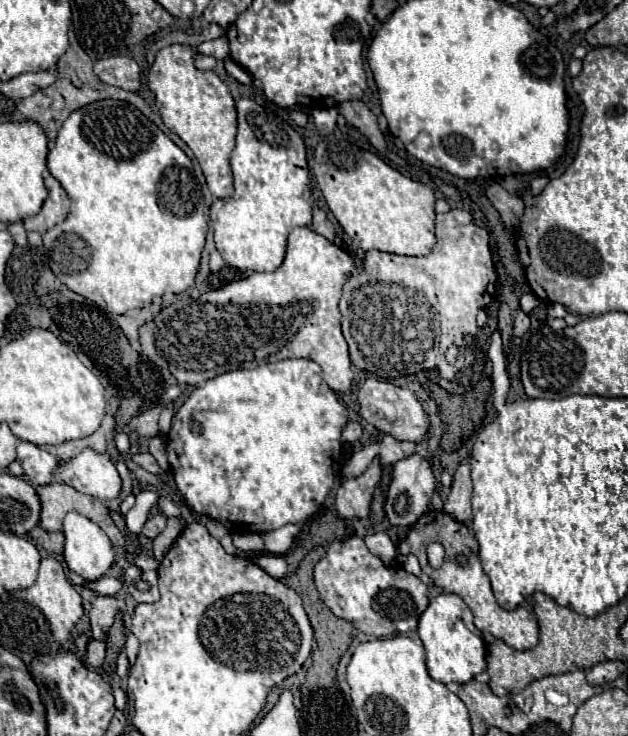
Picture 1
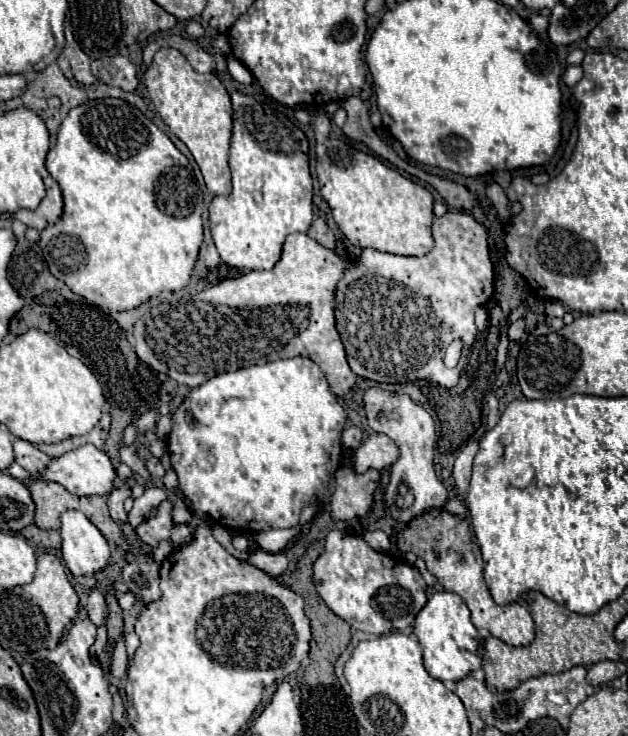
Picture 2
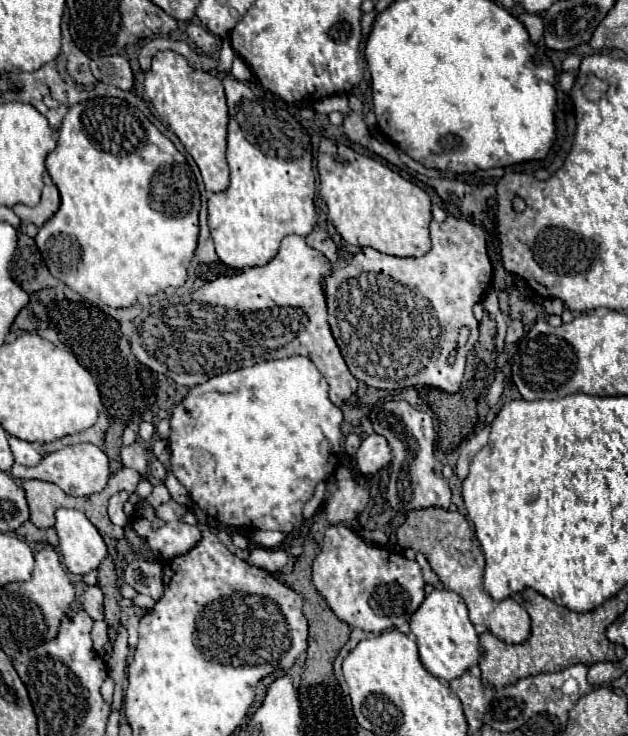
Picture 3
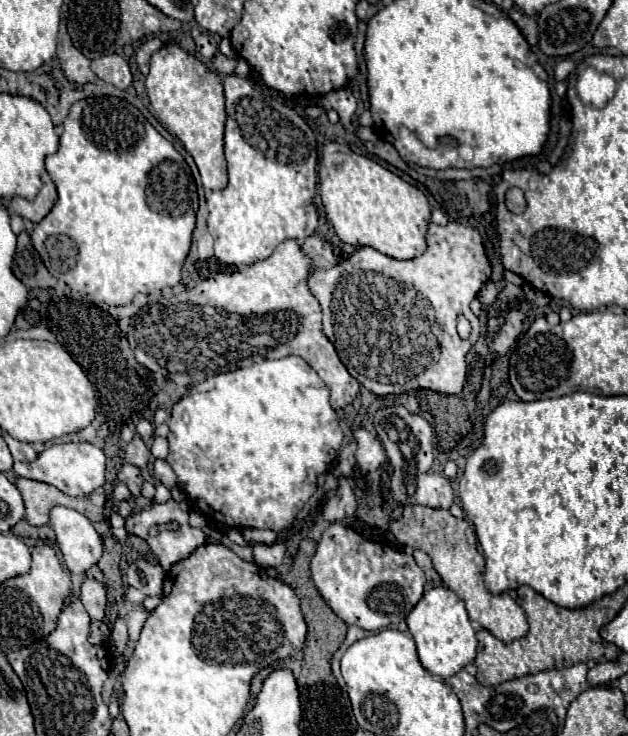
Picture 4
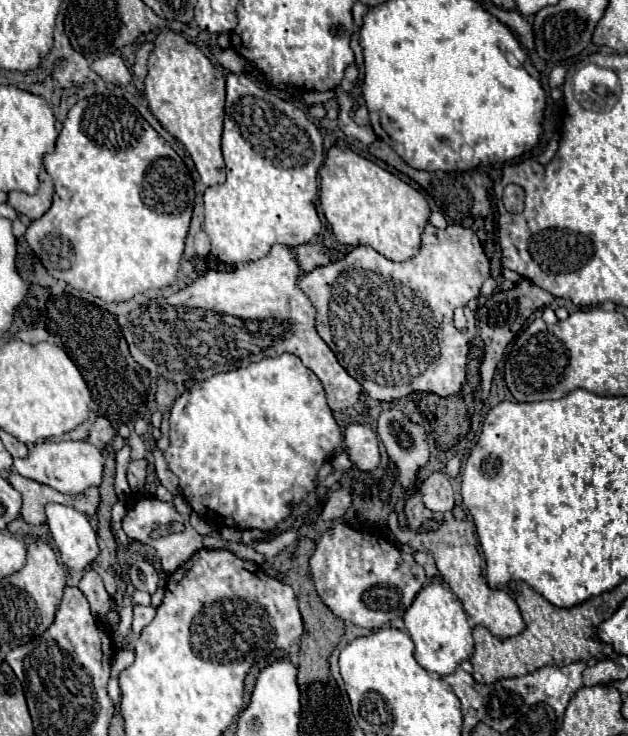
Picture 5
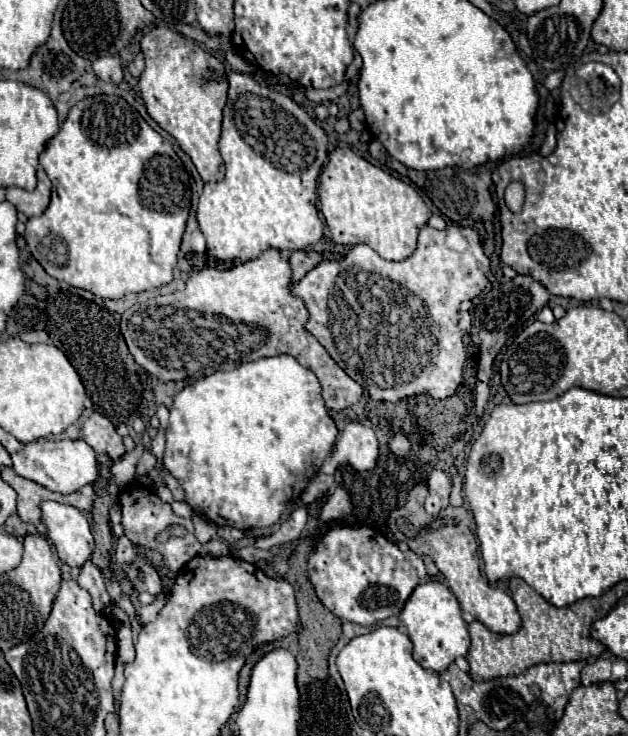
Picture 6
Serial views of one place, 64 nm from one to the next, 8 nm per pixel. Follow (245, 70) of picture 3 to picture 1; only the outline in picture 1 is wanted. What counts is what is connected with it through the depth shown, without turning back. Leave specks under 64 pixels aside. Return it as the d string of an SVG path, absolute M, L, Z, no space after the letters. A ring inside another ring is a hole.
M226 58L226 60L224 60L224 68L226 68L226 72L228 72L234 80L238 80L240 84L252 84L250 74L248 74L240 64L232 62L232 58Z

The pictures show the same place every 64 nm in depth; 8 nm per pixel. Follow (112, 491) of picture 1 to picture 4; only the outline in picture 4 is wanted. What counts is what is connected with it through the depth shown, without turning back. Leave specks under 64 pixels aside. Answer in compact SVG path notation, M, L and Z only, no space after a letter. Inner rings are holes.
M90 442L54 444L54 446L44 448L32 462L14 462L14 472L16 472L16 476L22 476L22 478L52 484L68 496L82 496L82 494L90 494L92 490L96 490L104 484L106 456L98 446L94 446Z

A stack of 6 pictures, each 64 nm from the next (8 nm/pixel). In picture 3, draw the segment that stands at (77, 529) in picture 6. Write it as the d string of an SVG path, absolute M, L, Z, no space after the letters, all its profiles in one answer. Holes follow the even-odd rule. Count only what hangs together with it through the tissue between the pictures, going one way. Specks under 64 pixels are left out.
M60 508L56 510L56 534L58 548L64 564L72 574L88 574L108 554L106 544L94 524L78 510Z

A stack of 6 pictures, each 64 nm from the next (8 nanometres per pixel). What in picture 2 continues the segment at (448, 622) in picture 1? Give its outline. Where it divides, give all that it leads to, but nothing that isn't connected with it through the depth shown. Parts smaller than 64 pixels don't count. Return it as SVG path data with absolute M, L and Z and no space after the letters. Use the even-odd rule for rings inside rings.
M436 592L428 598L426 606L414 620L414 634L422 646L424 668L432 678L442 682L462 680L482 664L482 638L470 622L470 610L464 600L454 592Z

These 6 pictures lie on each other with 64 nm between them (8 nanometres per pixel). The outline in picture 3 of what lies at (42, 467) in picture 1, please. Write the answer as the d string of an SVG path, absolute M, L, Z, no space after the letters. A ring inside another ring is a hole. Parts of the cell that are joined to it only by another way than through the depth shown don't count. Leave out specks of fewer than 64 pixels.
M10 436L10 448L12 448L12 454L14 454L14 460L18 464L24 464L24 466L36 466L42 456L40 452L30 444L30 442L24 442L24 440L18 440L14 436Z

